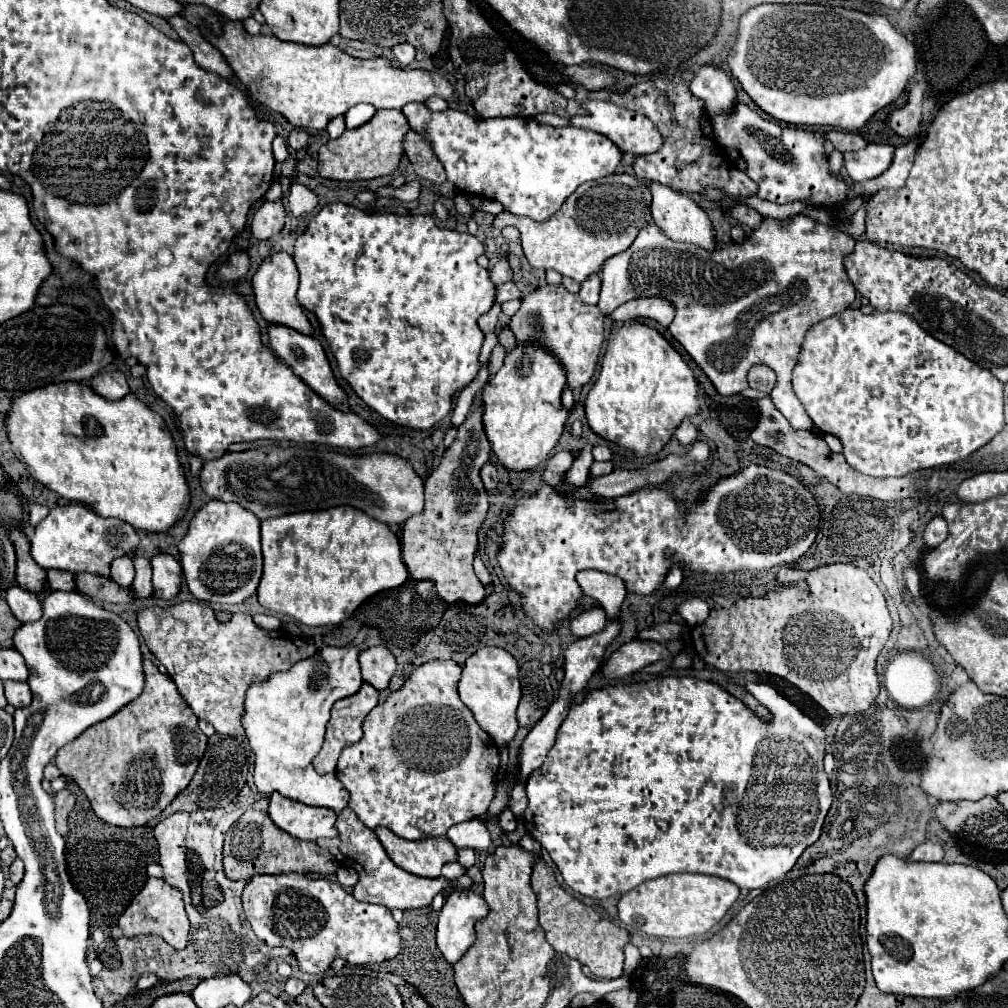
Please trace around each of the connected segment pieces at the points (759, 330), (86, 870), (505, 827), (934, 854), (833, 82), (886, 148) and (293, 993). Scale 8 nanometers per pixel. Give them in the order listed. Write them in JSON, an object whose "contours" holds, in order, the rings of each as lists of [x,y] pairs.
{"contours":[[[[796,215],[786,221],[764,219],[764,223],[742,245],[716,247],[714,253],[706,253],[704,249],[694,245],[674,243],[672,239],[662,235],[656,225],[648,225],[638,233],[628,253],[610,257],[608,263],[604,263],[604,269],[600,271],[602,291],[598,307],[604,315],[610,315],[616,307],[634,297],[662,295],[676,305],[676,317],[668,327],[670,333],[708,375],[718,393],[742,393],[744,389],[748,389],[746,375],[752,363],[764,363],[778,375],[778,383],[774,387],[776,409],[790,421],[794,429],[812,429],[814,423],[794,395],[790,377],[792,369],[796,367],[806,331],[812,325],[820,323],[820,319],[824,321],[834,313],[848,309],[856,297],[854,285],[848,281],[842,263],[842,257],[852,253],[854,243],[854,237],[846,235],[844,231],[826,227],[804,215]]],[[[70,813],[66,865],[70,881],[90,905],[90,919],[118,921],[134,895],[144,887],[148,879],[146,865],[158,861],[158,845],[150,823],[152,821],[144,827],[114,827],[102,821],[96,813]]],[[[504,809],[504,811],[500,813],[500,827],[502,827],[502,831],[506,831],[506,833],[516,829],[516,817],[512,815],[510,809]]],[[[926,841],[926,843],[918,845],[918,847],[912,851],[910,861],[942,861],[942,857],[944,857],[942,845]]],[[[758,5],[740,17],[738,41],[728,55],[728,67],[750,99],[776,121],[854,131],[904,93],[916,73],[914,53],[914,45],[876,13],[826,5]]],[[[866,145],[860,151],[844,153],[844,167],[852,181],[864,183],[868,179],[880,177],[890,165],[894,157],[892,145]]],[[[290,977],[286,983],[284,983],[284,997],[288,997],[288,999],[294,999],[294,997],[298,997],[302,991],[304,991],[304,981],[300,981],[300,979],[296,979],[296,977]]]]}

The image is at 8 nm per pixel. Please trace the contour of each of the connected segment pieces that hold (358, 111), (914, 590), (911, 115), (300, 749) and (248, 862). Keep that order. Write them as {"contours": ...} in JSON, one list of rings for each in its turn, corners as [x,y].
{"contours":[[[[360,103],[352,109],[348,109],[348,113],[344,115],[346,119],[346,129],[356,129],[360,125],[364,125],[368,121],[368,115],[374,113],[374,107],[372,105],[366,105],[366,103]]],[[[906,567],[906,569],[902,569],[902,577],[904,577],[904,583],[910,589],[910,593],[914,597],[920,597],[920,577],[918,577],[918,571],[914,567]]],[[[924,83],[912,85],[910,97],[908,97],[908,105],[890,115],[890,127],[902,139],[914,139],[918,135],[918,131],[920,131],[922,97],[924,97]]],[[[324,647],[314,657],[294,663],[284,673],[274,673],[264,683],[250,685],[246,693],[244,703],[244,719],[242,725],[246,729],[246,737],[250,741],[250,747],[254,751],[254,783],[262,795],[272,795],[278,791],[282,797],[288,797],[292,801],[300,801],[304,805],[314,807],[326,807],[334,813],[340,813],[348,801],[350,793],[340,787],[340,781],[334,773],[318,775],[312,767],[312,757],[315,757],[322,748],[324,742],[324,729],[330,719],[330,709],[338,699],[350,697],[356,693],[362,685],[360,667],[358,667],[358,651],[354,647]]],[[[246,811],[226,833],[224,841],[224,871],[228,879],[244,879],[248,881],[254,875],[278,875],[278,873],[318,873],[328,875],[336,873],[338,861],[316,843],[300,841],[282,829],[278,829],[268,813],[262,811]]]]}

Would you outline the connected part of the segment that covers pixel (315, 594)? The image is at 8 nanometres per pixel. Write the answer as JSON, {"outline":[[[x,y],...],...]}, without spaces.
{"outline":[[[334,507],[326,511],[290,513],[262,523],[263,573],[258,585],[258,603],[274,613],[284,613],[308,627],[336,627],[370,597],[380,591],[398,589],[408,571],[402,563],[400,541],[376,519],[352,507]]]}

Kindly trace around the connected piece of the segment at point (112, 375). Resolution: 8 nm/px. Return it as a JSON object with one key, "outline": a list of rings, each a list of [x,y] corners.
{"outline":[[[106,371],[106,373],[98,373],[92,381],[90,381],[92,389],[96,393],[100,393],[104,399],[108,401],[118,401],[124,395],[128,395],[128,381],[124,377],[122,371]]]}

